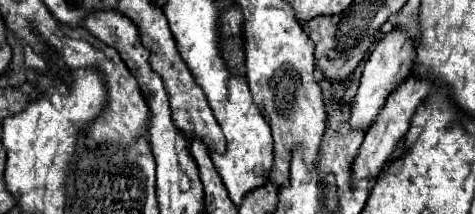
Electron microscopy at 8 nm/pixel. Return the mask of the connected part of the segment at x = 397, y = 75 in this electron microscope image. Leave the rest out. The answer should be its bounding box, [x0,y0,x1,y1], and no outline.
[348,30,416,132]

